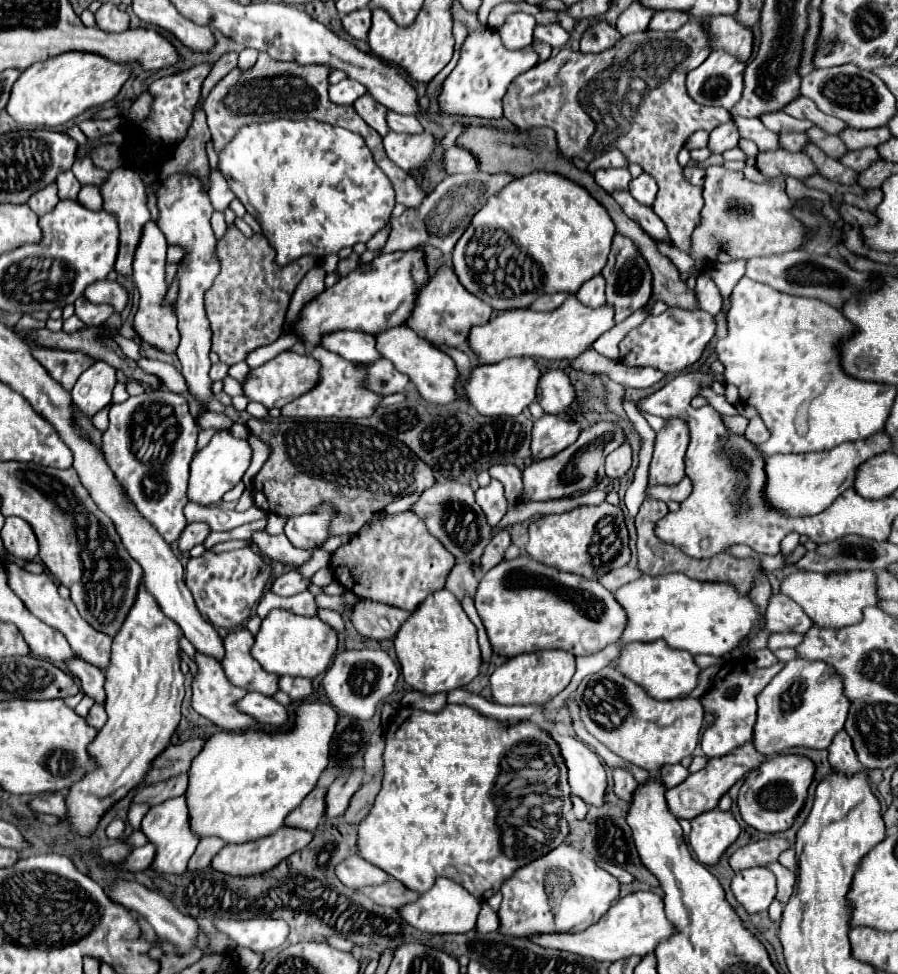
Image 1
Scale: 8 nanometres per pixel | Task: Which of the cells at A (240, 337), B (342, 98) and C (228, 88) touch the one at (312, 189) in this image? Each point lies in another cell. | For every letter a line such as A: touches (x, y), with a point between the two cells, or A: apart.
A: touches (289, 262)
B: apart
C: touches (330, 124)

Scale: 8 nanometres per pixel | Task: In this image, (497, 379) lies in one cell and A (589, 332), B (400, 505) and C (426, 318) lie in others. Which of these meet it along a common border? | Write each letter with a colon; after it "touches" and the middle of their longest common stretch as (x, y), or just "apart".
A: touches (506, 358)
B: apart
C: apart

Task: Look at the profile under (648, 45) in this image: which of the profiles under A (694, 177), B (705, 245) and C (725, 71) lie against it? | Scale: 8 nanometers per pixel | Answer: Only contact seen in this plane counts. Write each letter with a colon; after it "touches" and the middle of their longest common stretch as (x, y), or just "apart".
A: touches (689, 181)
B: touches (700, 220)
C: touches (694, 100)

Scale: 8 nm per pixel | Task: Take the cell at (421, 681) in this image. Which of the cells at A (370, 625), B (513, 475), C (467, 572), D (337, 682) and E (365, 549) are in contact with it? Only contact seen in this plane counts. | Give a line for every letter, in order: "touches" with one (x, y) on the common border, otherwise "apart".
A: touches (400, 626)
B: apart
C: touches (452, 593)
D: touches (398, 666)
E: touches (426, 597)

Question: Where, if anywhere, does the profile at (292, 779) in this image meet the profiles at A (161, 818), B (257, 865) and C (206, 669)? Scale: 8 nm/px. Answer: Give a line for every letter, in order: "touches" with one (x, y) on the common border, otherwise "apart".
A: touches (188, 818)
B: touches (254, 840)
C: touches (236, 731)

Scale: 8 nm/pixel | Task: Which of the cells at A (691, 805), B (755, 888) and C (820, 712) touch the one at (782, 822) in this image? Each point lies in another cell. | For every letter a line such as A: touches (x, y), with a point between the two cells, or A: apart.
A: touches (754, 767)
B: apart
C: touches (776, 754)

